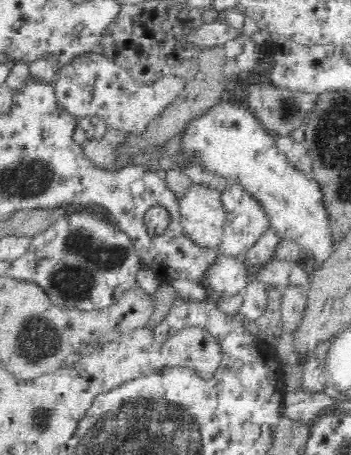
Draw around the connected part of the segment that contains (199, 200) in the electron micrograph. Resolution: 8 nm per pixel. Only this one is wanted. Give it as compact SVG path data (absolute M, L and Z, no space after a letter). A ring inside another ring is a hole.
M200 184L192 186L178 199L180 222L185 236L196 246L217 248L227 220L221 191Z

